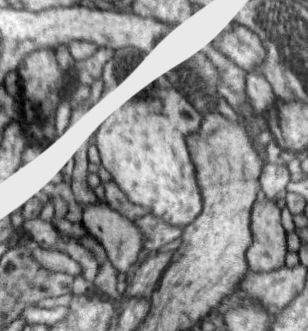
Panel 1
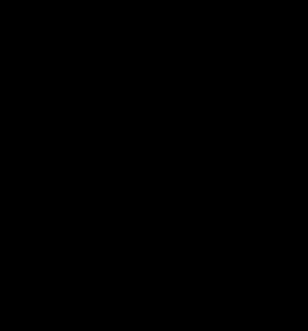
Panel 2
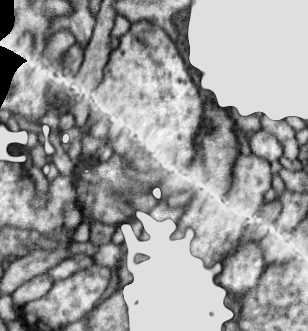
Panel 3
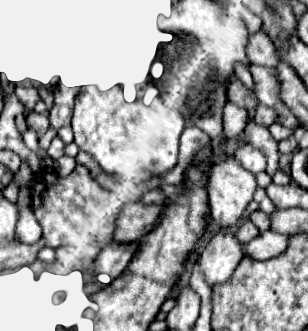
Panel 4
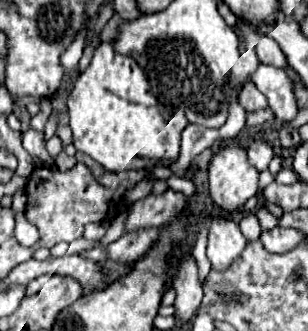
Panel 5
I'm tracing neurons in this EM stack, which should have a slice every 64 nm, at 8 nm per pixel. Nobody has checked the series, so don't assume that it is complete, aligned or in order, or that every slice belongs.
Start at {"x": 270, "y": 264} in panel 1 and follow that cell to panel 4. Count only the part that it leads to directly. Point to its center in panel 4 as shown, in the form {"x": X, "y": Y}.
{"x": 231, "y": 187}

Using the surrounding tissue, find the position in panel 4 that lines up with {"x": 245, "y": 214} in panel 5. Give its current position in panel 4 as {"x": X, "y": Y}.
{"x": 242, "y": 217}

